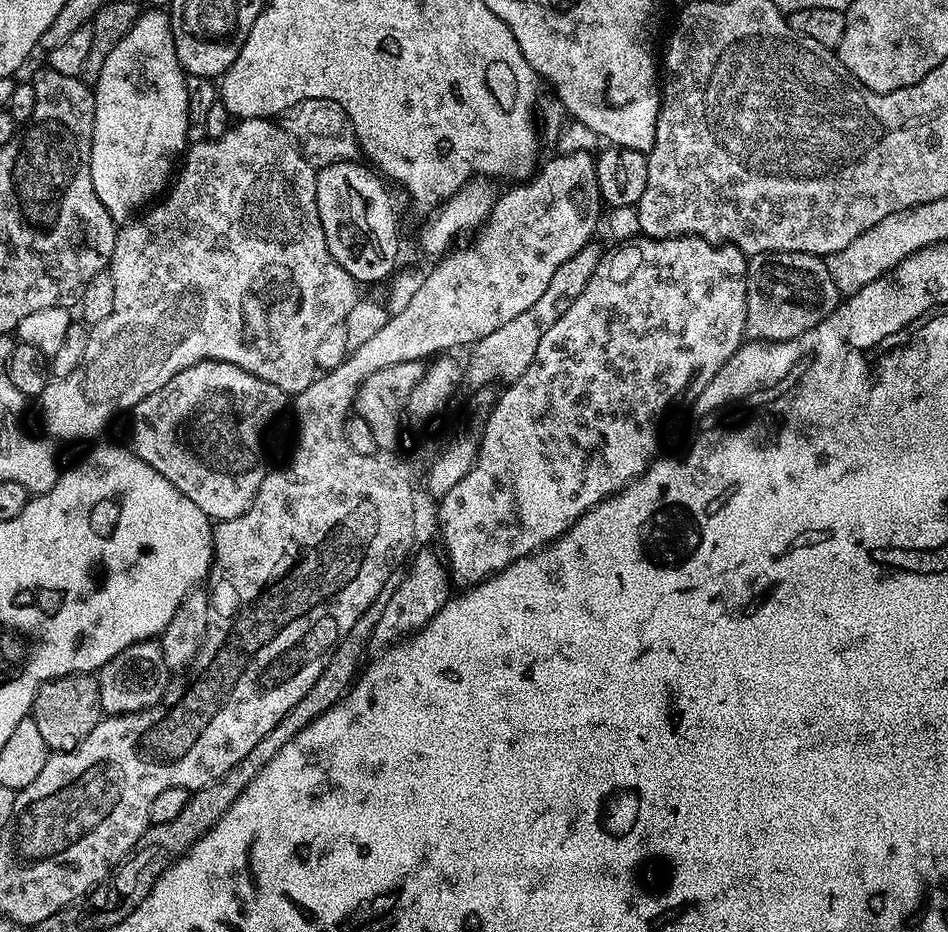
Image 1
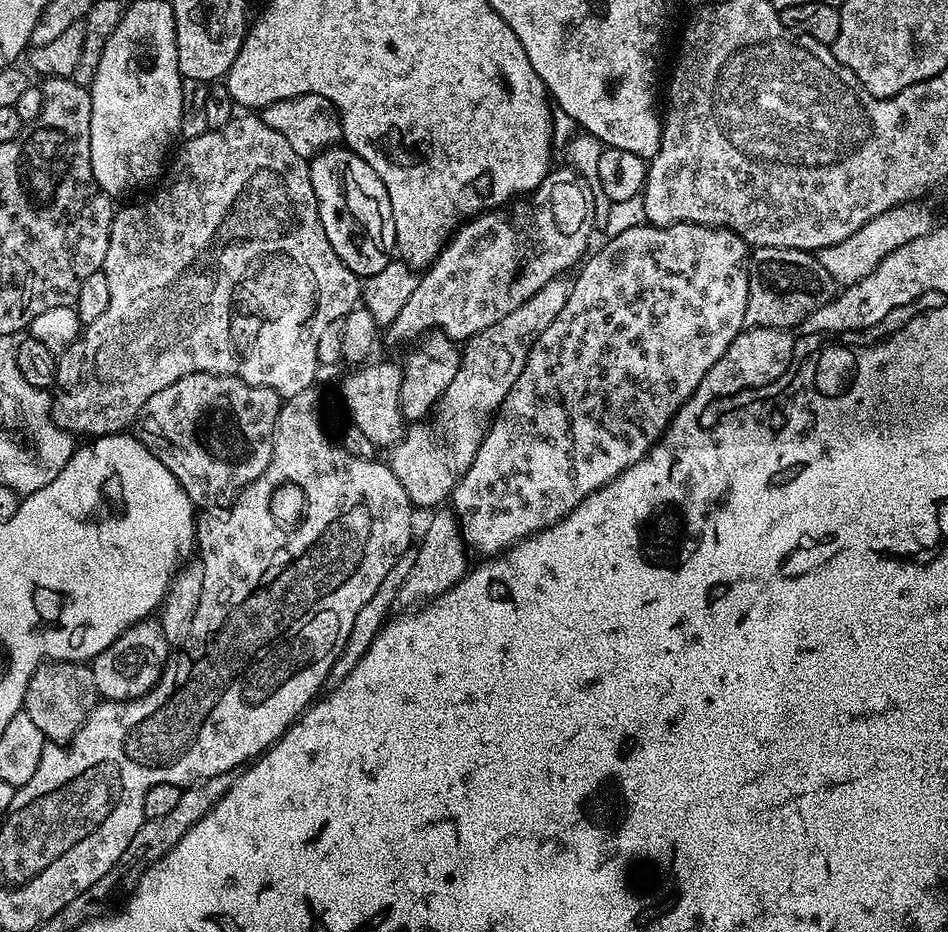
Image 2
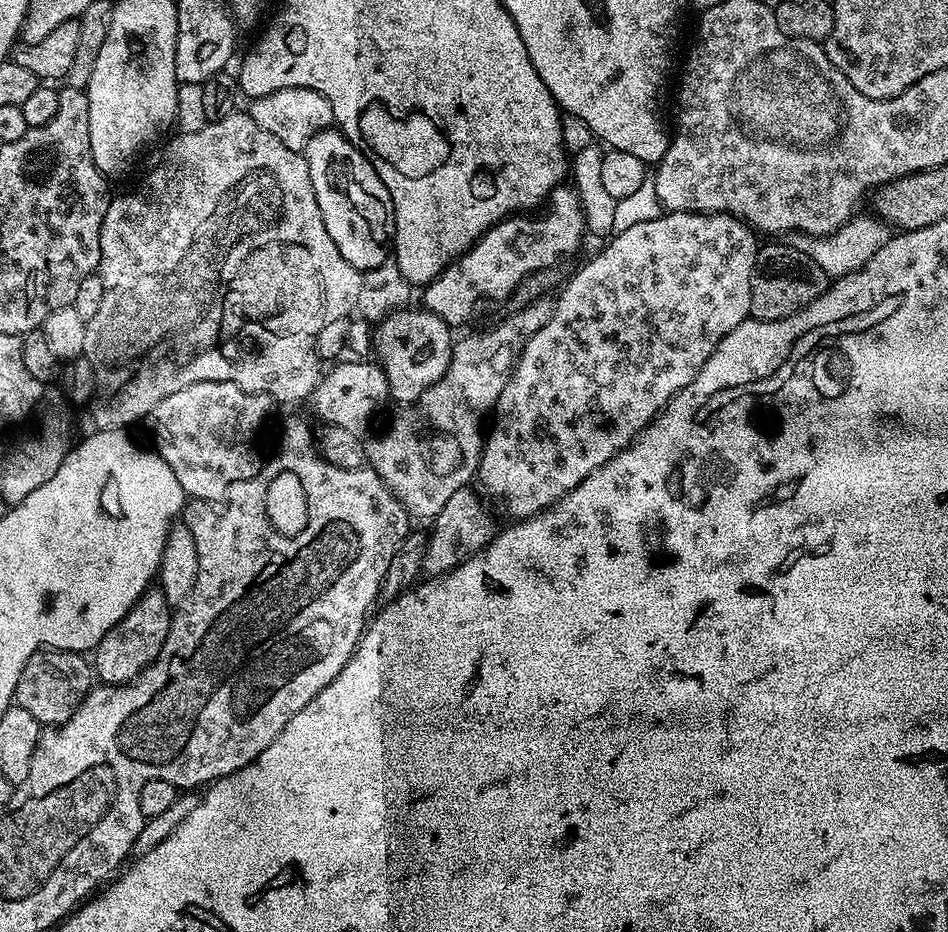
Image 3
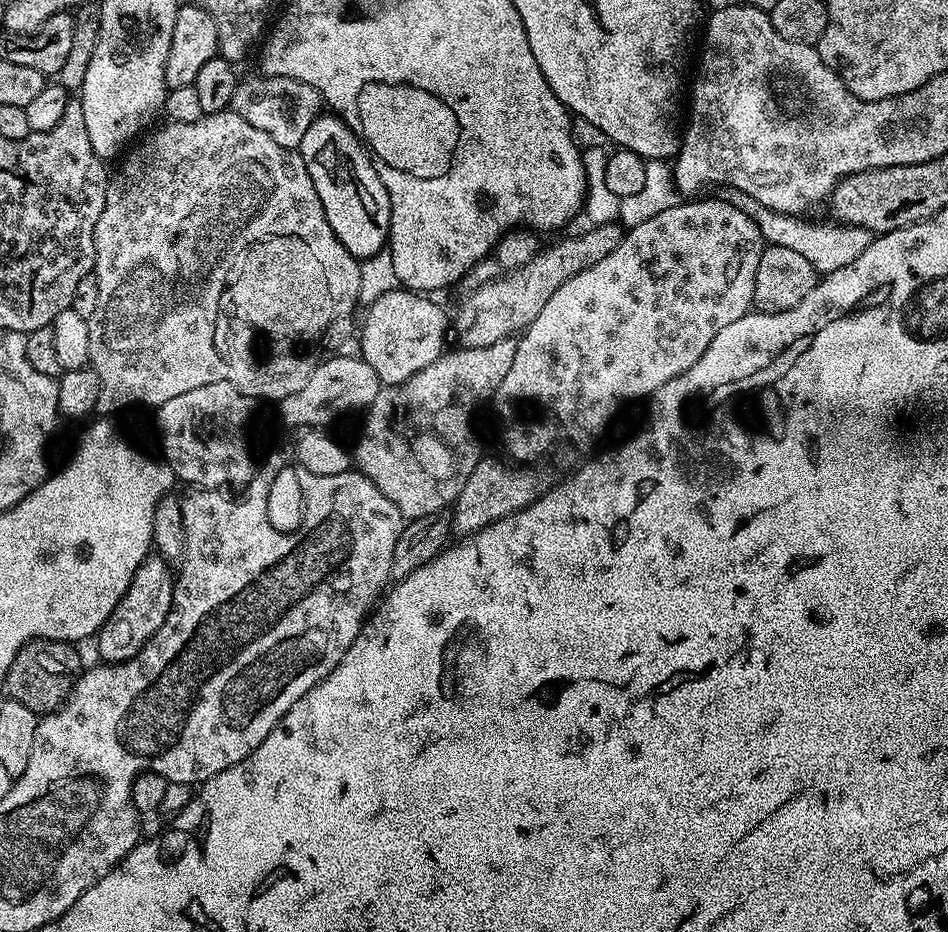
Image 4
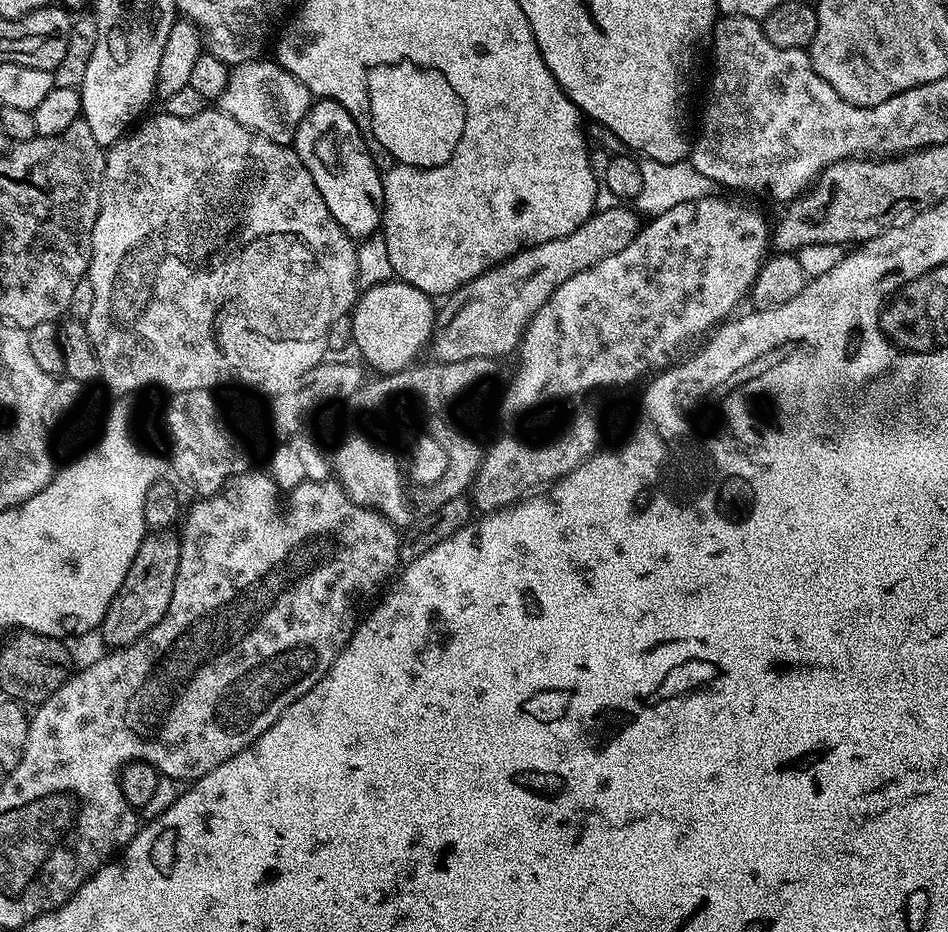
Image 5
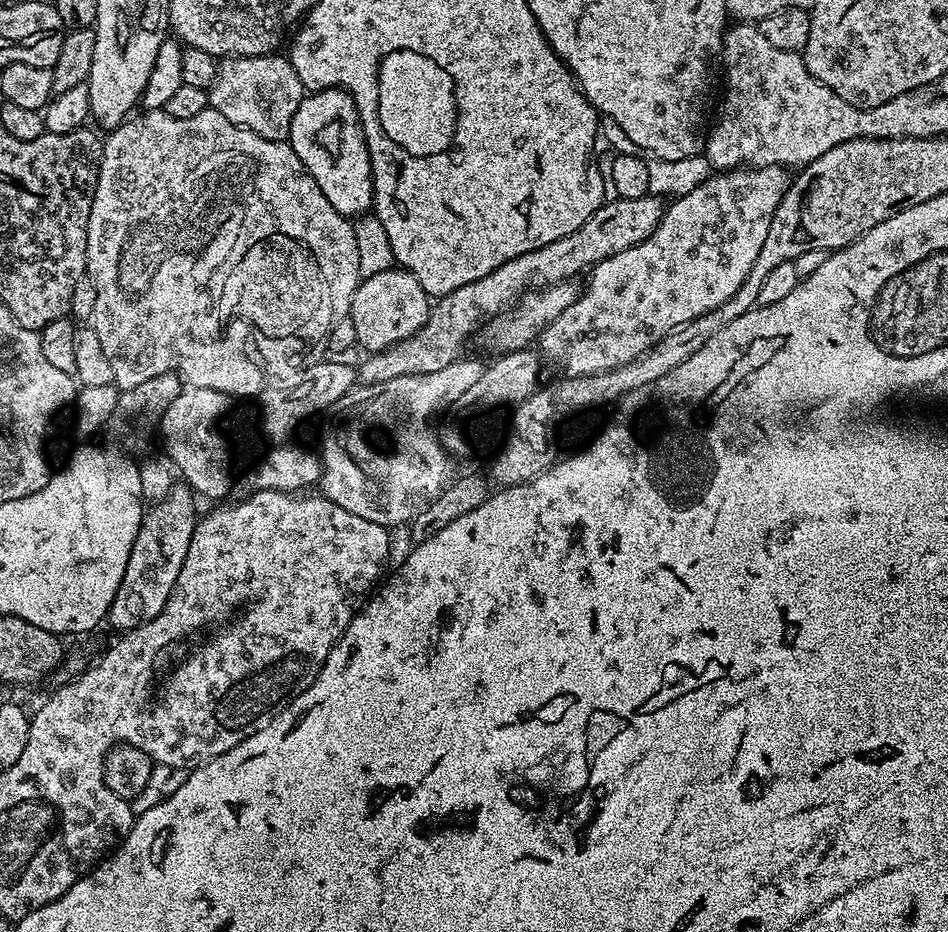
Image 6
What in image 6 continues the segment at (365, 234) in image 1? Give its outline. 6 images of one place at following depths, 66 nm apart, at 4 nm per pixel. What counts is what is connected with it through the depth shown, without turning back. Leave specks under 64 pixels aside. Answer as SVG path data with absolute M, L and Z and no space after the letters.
M324 88L321 92L308 92L304 101L294 110L287 143L292 145L294 154L298 154L302 166L306 166L314 182L318 182L318 190L326 194L330 206L334 206L338 214L359 218L372 208L372 163L368 157L368 141L364 138L360 115L349 92L342 88Z

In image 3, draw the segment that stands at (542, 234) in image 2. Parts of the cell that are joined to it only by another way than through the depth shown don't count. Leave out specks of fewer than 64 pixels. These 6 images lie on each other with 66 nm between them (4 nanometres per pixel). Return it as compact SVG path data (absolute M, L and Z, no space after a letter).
M575 187L555 188L546 201L546 207L539 214L513 214L483 232L467 252L463 252L450 267L442 270L442 274L432 279L423 289L423 307L438 314L438 318L442 318L449 326L464 324L471 318L476 304L482 303L483 300L504 300L511 292L513 295L535 272L555 269L554 266L559 260L564 260L579 250L584 236L586 237L584 210Z

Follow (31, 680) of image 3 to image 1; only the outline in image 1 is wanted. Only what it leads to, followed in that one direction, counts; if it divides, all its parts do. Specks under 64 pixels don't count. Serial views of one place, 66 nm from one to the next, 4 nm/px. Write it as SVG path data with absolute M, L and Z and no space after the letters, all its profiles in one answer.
M92 674L63 676L46 681L38 690L30 713L30 719L38 725L38 731L52 752L74 750L74 746L78 746L78 742L82 742L86 734L98 726L101 718L100 686L97 677Z

